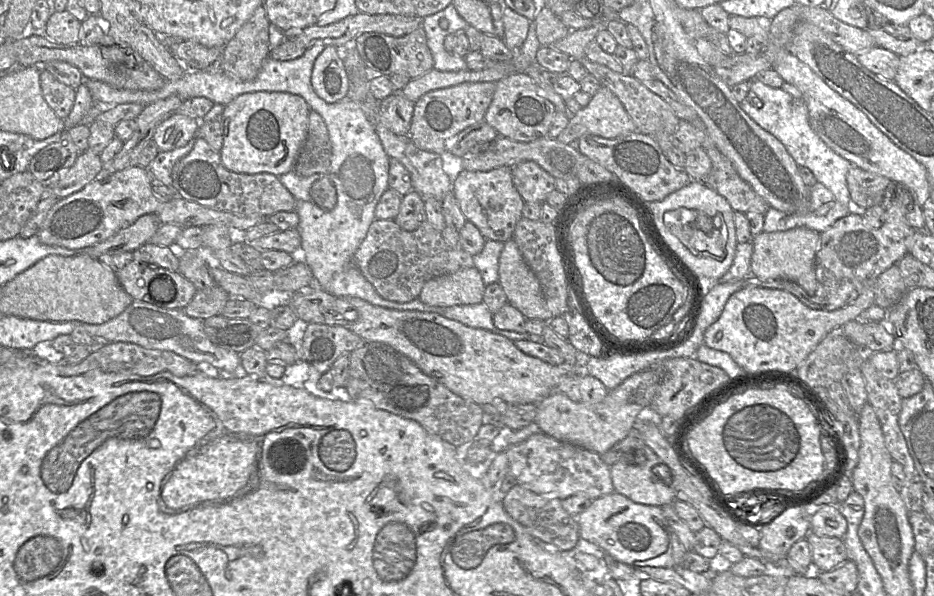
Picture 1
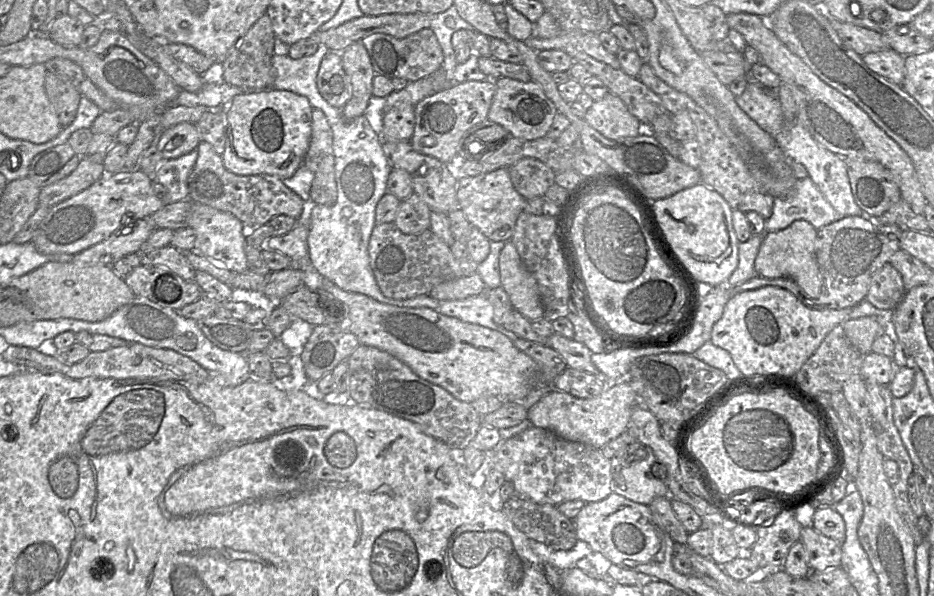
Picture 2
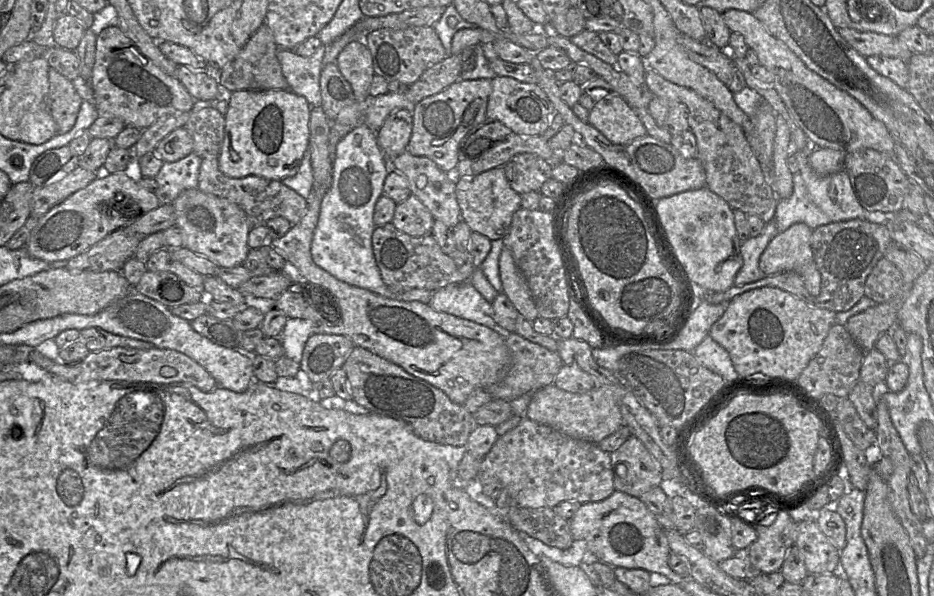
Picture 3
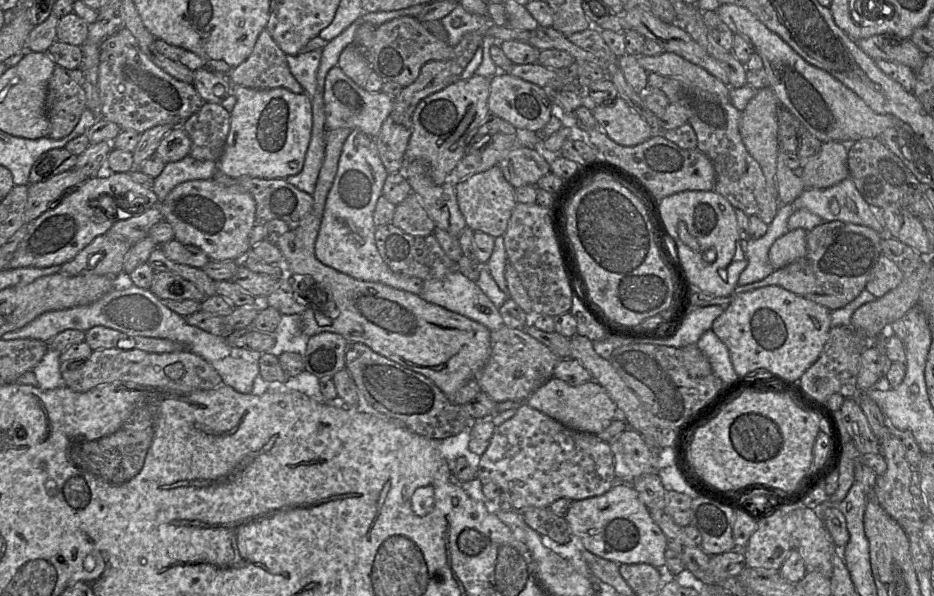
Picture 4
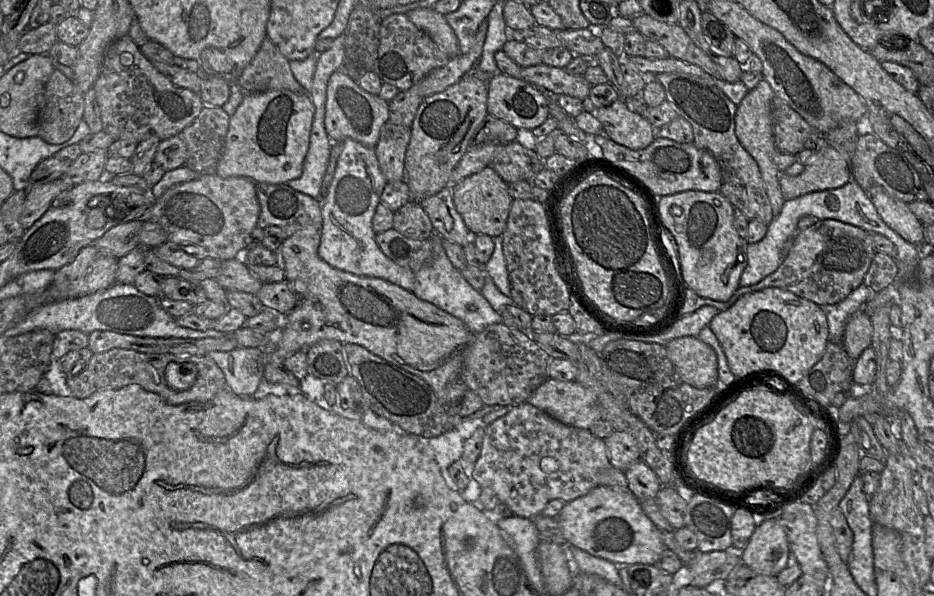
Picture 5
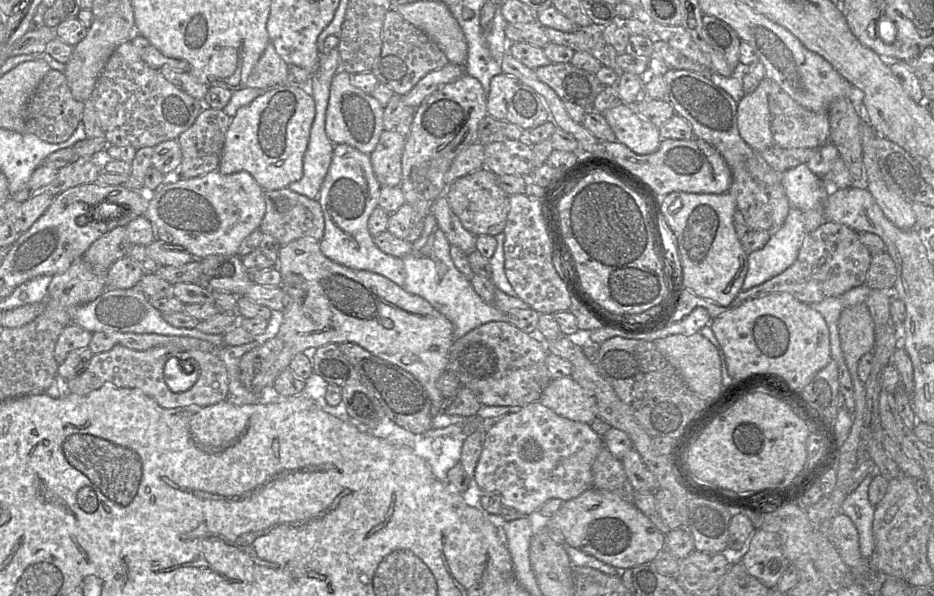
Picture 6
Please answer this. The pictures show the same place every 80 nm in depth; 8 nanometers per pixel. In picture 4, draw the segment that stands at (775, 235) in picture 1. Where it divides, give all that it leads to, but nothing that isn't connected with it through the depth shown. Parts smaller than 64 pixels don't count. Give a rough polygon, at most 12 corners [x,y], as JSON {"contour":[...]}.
{"contour":[[787,231],[770,247],[774,270],[806,255],[807,231]]}

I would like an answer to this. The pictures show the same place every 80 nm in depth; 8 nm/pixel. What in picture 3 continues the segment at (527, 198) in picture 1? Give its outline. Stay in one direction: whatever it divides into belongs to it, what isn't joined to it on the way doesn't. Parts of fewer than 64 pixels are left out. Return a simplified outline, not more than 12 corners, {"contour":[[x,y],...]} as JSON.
{"contour":[[520,153],[504,166],[519,195],[540,191],[551,163]]}

